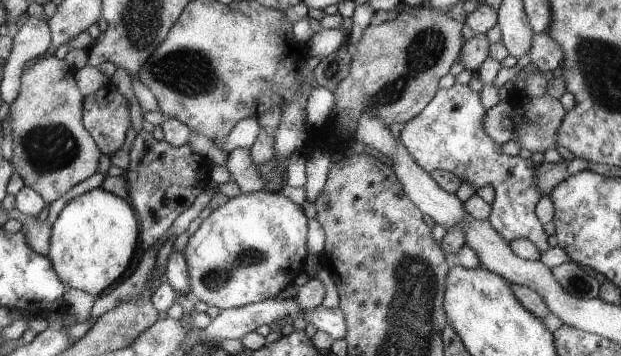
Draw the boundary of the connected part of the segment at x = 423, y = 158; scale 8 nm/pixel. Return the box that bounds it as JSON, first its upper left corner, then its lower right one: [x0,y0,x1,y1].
[400,82,551,254]

